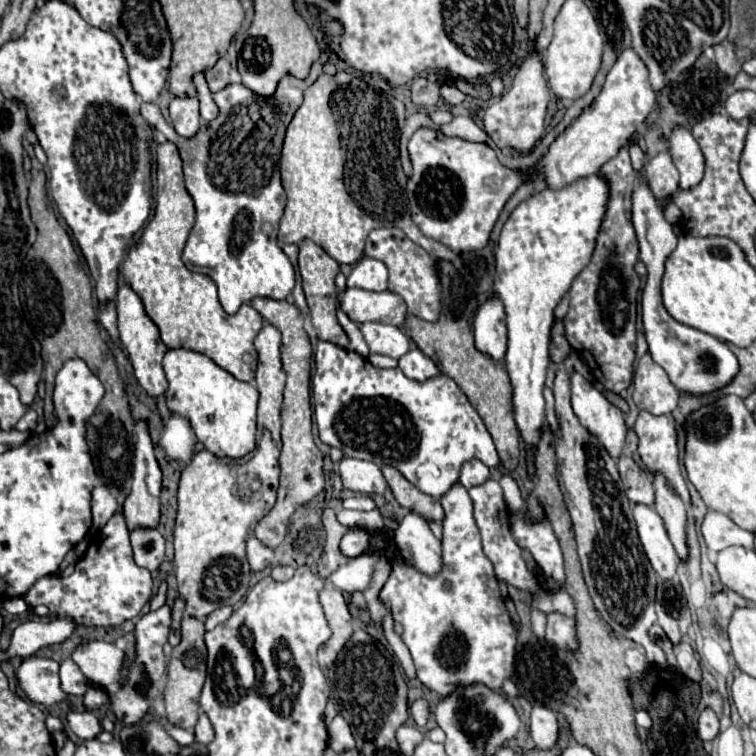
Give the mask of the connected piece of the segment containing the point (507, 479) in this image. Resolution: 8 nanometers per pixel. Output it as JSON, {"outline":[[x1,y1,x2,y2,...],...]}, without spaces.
{"outline":[[504,473,502,479,500,479,500,487,504,489,504,499,506,499,510,511,512,513,520,511,524,507,524,501,522,501,522,495,520,495,520,489,518,489,516,481,508,473]]}

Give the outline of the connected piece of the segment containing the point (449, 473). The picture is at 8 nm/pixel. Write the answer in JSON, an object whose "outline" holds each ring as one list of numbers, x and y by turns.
{"outline":[[320,341,314,355,314,379,312,379,312,405,314,419,318,427,318,437,322,443,340,449,346,457,372,461,378,467,396,467,412,485,422,493,440,499,454,483,460,479,462,463,470,459,480,459,484,465,494,467,500,463,494,449,494,441,484,427,478,411,470,405,468,397,460,387,446,375,436,375,428,381,408,379,398,367,396,369,376,369,362,355,342,349,334,343]]}

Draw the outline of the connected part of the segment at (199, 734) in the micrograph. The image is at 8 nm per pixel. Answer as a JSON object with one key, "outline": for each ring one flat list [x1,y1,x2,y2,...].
{"outline":[[200,713,200,719,196,723,196,741,198,743,210,743,214,739,214,729,212,729,212,723,208,719,206,713]]}

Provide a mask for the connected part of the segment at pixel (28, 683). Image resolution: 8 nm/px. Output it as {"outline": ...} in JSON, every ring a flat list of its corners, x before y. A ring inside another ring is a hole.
{"outline":[[28,657,18,667,18,681,20,687,34,703,42,705,56,705,64,701,68,695,60,687,58,679,58,663,46,657]]}

